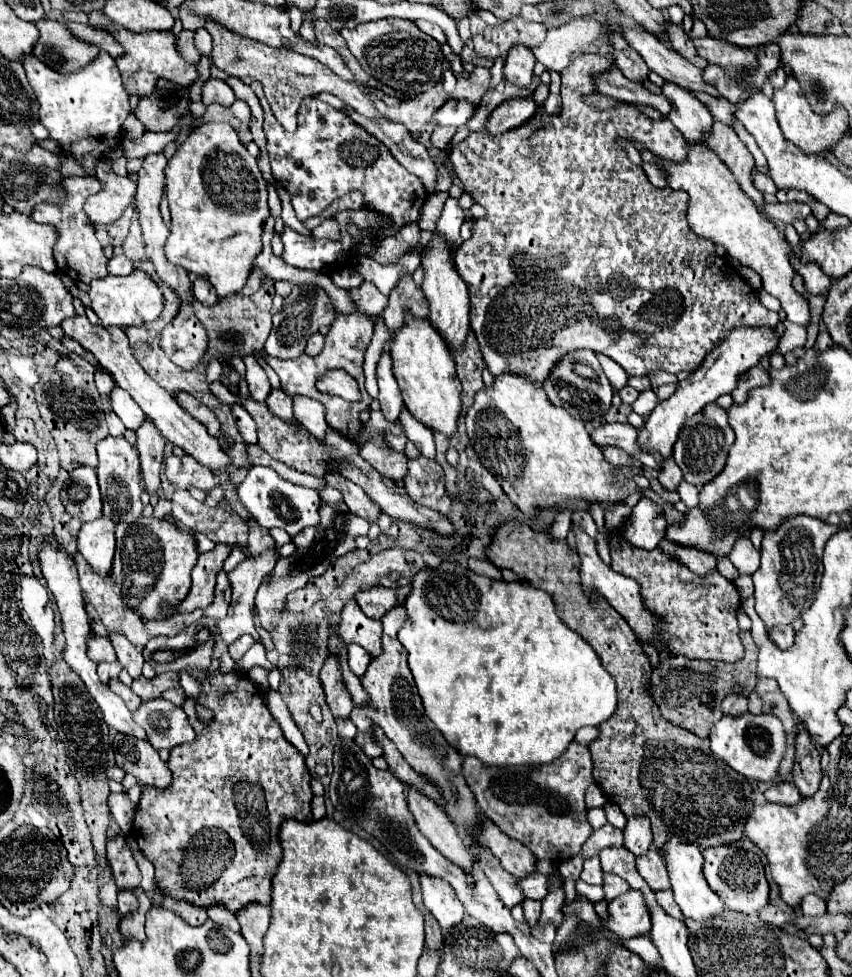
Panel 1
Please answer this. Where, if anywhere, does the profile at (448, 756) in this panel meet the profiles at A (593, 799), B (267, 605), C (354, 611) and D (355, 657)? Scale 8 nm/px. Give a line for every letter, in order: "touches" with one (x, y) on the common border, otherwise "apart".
A: apart
B: apart
C: touches (380, 640)
D: touches (367, 667)

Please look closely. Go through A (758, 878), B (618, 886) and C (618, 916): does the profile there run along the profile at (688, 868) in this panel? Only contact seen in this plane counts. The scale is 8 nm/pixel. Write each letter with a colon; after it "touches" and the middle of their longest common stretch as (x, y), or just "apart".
A: touches (708, 883)
B: apart
C: apart

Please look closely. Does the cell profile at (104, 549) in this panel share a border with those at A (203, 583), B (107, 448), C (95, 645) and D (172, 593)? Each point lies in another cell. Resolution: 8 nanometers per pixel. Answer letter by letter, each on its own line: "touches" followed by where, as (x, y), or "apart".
A: apart
B: touches (109, 519)
C: apart
D: touches (114, 550)

